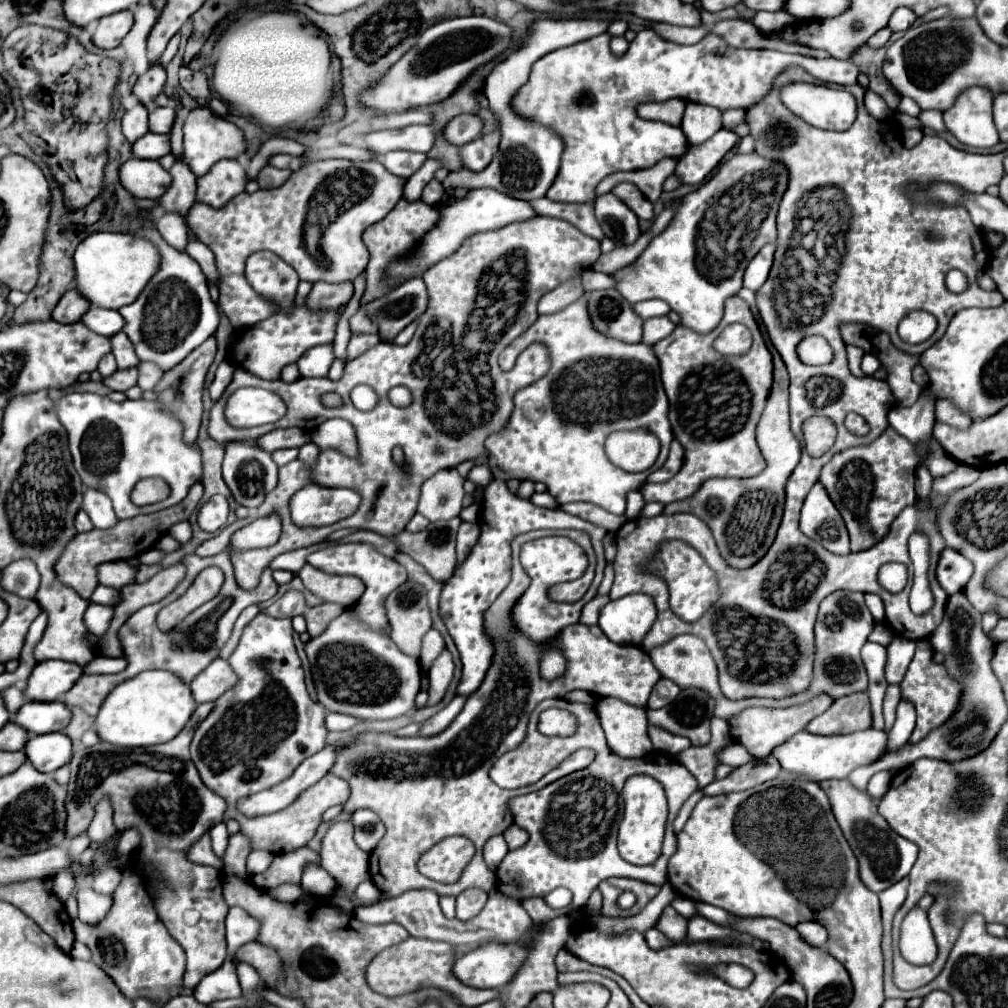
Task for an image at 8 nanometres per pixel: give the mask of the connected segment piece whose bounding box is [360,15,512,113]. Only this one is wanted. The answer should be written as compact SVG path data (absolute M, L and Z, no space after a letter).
M456 17L432 25L420 35L416 47L412 47L378 83L360 95L360 101L372 109L384 113L406 111L412 107L424 107L438 103L452 95L456 87L476 69L478 65L492 61L496 55L512 45L510 27L490 17Z

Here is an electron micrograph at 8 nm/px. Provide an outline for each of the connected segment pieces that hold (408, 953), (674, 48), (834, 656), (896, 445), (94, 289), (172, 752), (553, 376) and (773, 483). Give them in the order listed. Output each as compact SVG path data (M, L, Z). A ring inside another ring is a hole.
M406 939L394 947L384 949L380 955L374 957L374 961L368 965L366 973L368 985L382 995L408 995L414 993L416 989L424 987L436 987L444 989L444 993L452 993L456 1001L464 1001L468 1007L476 1007L480 1003L492 1001L498 997L498 991L492 989L470 989L462 985L454 975L452 975L452 945L440 943L440 941L420 941L420 939Z
M642 29L622 57L612 55L610 39L610 33L602 33L544 55L532 65L528 83L512 97L512 109L520 117L548 125L564 141L560 171L546 193L548 199L564 203L590 201L596 183L610 173L646 169L664 157L678 159L688 153L690 145L682 129L640 119L636 115L638 103L680 97L698 103L728 103L728 109L748 109L770 91L774 77L786 65L800 65L820 81L858 83L858 69L852 61L734 49L716 35L708 35L696 45L678 45L664 41L652 29Z
M832 593L820 603L814 635L816 635L816 653L814 653L814 673L812 683L806 691L788 697L788 705L804 703L812 699L812 695L828 693L834 699L848 695L852 691L866 691L868 675L864 663L860 659L860 649L866 643L870 631L874 627L874 619L864 603L862 593Z
M888 427L876 441L872 441L870 445L858 445L858 447L848 447L840 453L836 453L820 471L820 483L824 485L824 489L828 491L828 495L832 497L832 503L836 505L836 509L840 511L848 533L850 533L850 541L852 541L852 551L864 551L870 549L874 543L878 543L886 533L890 523L894 521L894 517L908 505L916 503L916 491L914 491L914 471L916 467L925 466L929 469L933 478L941 477L952 472L957 465L955 459L949 455L941 445L936 441L930 441L930 455L922 461L916 453L914 447L900 437L892 427Z
M92 233L78 245L74 263L78 273L76 289L80 295L96 307L120 309L132 303L148 279L158 271L160 255L150 241L132 233Z
M202 703L196 707L196 711L192 713L190 721L186 723L186 727L168 743L162 745L152 745L152 747L138 747L138 749L126 749L126 747L116 747L116 745L108 745L104 741L96 743L94 747L76 751L70 759L70 781L68 781L68 825L64 829L64 833L68 833L66 839L74 839L80 833L84 833L86 825L92 821L90 815L94 815L94 807L100 799L108 797L114 809L114 825L120 833L128 831L128 829L138 829L140 831L140 849L134 851L132 861L138 869L142 869L142 865L152 865L164 879L156 879L156 877L148 877L148 883L154 883L156 889L160 889L160 897L154 897L154 909L158 913L158 917L162 919L162 923L166 925L166 929L170 931L170 935L182 945L182 949L186 951L188 957L188 965L186 965L186 975L184 975L184 987L196 987L208 973L216 971L218 967L222 967L222 963L226 961L226 937L224 937L224 919L228 913L228 905L222 897L222 871L208 867L208 865L198 865L194 861L188 859L188 849L206 833L210 831L216 823L220 823L224 819L224 811L226 811L226 803L222 797L216 797L216 793L212 793L202 781L200 775L190 759L190 741L194 735L196 725L208 717L208 713L212 711L214 703Z
M580 297L576 303L568 305L558 313L540 315L528 331L516 337L500 353L498 365L504 369L512 367L518 355L532 343L542 343L548 347L550 371L540 381L520 389L514 395L514 411L508 425L500 433L490 435L486 439L484 445L490 451L488 465L494 473L494 479L504 479L504 481L530 479L534 483L542 481L548 493L560 505L570 501L588 501L588 503L600 505L602 509L614 515L624 515L626 493L632 489L640 489L646 483L646 477L666 463L670 441L672 441L672 429L668 421L668 397L660 381L660 367L652 347L644 343L630 345L630 343L614 341L598 333L592 327L586 311L586 297ZM616 429L648 429L650 433L656 433L662 449L660 449L660 457L648 471L628 473L620 467L614 467L608 461L608 457L604 455L604 441L608 433L614 433Z
M774 347L768 349L774 357L774 385L768 397L768 405L756 427L756 441L766 462L766 469L750 479L708 479L694 497L680 503L666 505L662 511L662 515L692 513L700 517L704 523L708 523L716 539L716 545L720 549L720 555L728 565L736 569L746 569L746 557L748 557L748 567L756 565L772 545L772 539L776 537L778 525L782 521L784 485L800 459L800 445L790 431L790 417L788 417L788 385L790 385L788 371L780 353ZM726 527L728 527L728 543L726 543ZM728 547L736 555L732 555Z

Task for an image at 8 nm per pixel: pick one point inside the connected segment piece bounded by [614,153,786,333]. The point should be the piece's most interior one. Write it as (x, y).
(697, 262)

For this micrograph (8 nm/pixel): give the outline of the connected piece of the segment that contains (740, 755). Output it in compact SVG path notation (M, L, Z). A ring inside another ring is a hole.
M730 743L730 745L726 745L726 747L718 753L718 757L720 757L720 763L726 763L726 765L730 765L730 767L738 767L738 765L744 765L744 763L748 763L750 759L754 759L752 755L748 755L748 751L746 751L740 743Z

